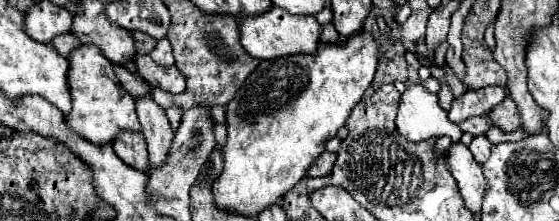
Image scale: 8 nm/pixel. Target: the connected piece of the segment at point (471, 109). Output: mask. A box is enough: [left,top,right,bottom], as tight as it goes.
[448,86,506,124]

